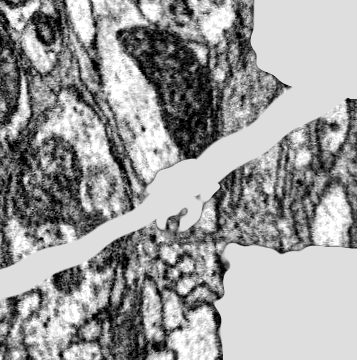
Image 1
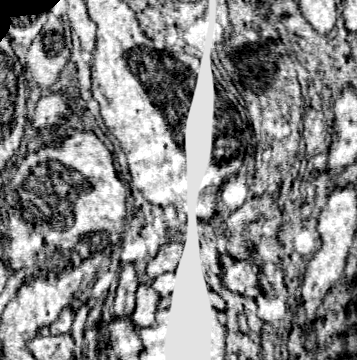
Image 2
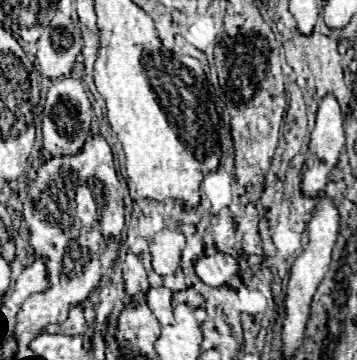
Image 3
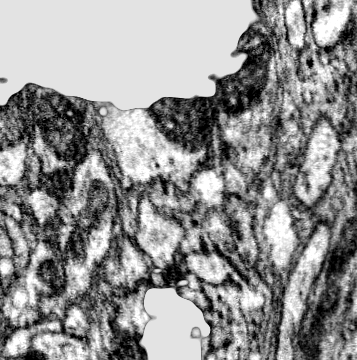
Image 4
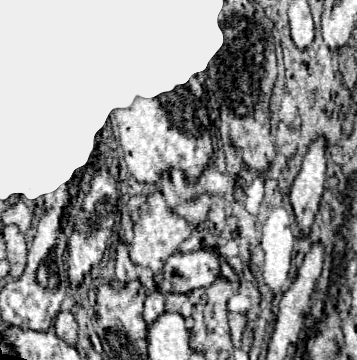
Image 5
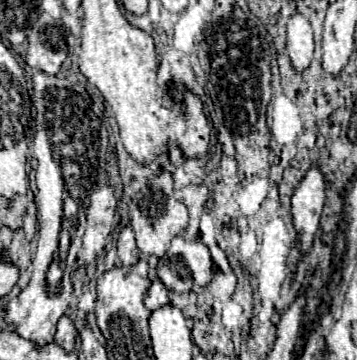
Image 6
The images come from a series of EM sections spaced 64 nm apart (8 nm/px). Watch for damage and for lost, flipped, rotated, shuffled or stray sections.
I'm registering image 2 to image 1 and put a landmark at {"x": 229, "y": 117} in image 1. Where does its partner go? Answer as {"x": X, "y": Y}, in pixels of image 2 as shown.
{"x": 265, "y": 130}

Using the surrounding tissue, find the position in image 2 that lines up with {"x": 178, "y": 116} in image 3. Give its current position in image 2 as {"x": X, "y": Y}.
{"x": 172, "y": 114}

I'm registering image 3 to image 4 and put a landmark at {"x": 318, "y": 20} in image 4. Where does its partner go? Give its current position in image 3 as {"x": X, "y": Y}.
{"x": 327, "y": 10}

